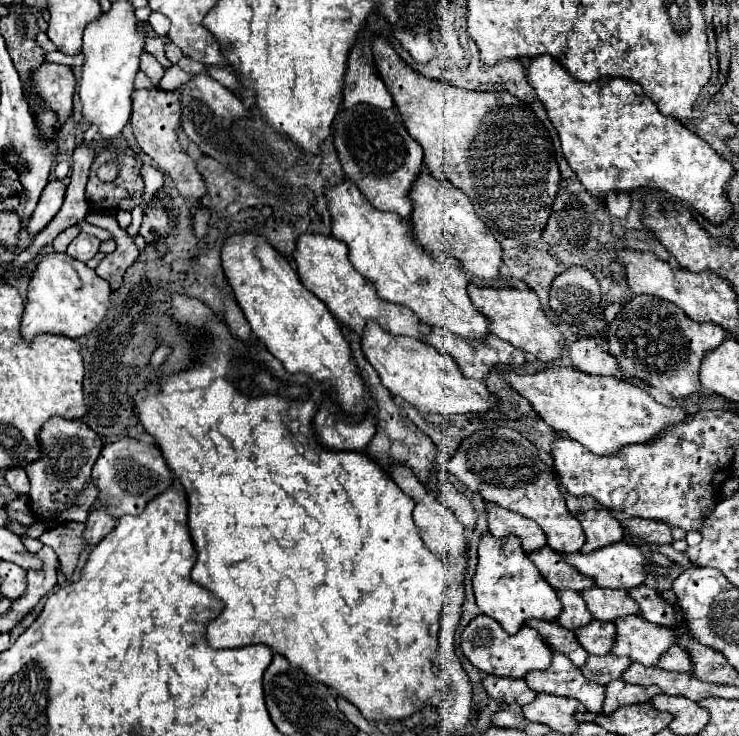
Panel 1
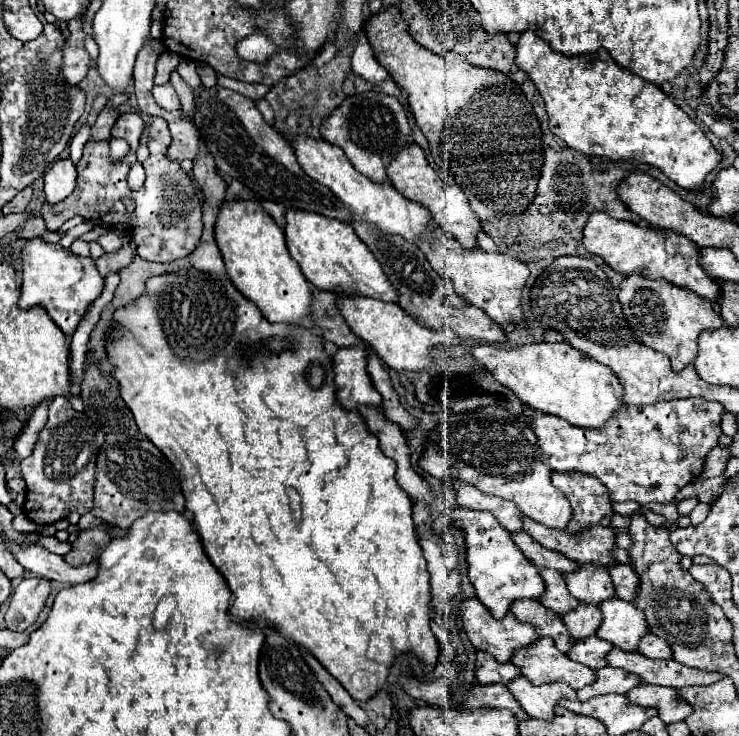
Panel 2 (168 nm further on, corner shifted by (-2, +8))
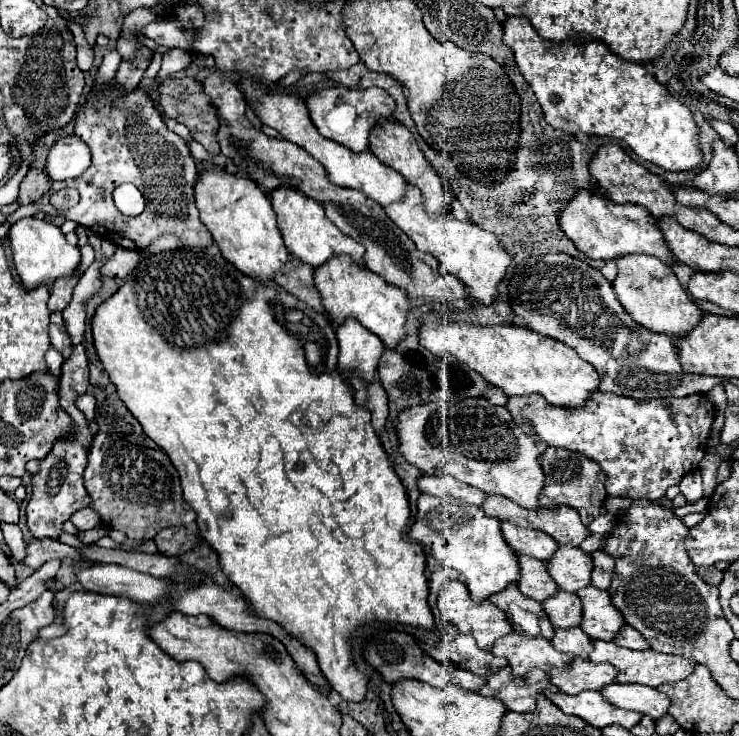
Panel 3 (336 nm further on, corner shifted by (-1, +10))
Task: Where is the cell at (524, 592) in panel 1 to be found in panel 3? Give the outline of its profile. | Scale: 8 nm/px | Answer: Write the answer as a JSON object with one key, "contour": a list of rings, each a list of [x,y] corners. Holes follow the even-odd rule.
{"contour":[[[422,493],[418,499],[418,515],[408,535],[430,547],[436,559],[438,551],[444,551],[448,565],[466,579],[472,601],[486,601],[490,595],[506,589],[506,585],[520,581],[518,557],[502,537],[500,521],[488,517],[476,505],[468,505],[452,497],[438,499]]]}

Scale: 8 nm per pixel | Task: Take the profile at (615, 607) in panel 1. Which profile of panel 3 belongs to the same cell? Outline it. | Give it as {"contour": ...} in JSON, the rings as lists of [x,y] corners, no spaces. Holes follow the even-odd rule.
{"contour":[[[562,545],[546,565],[548,565],[548,573],[554,577],[558,587],[568,593],[576,593],[578,589],[590,585],[590,577],[594,569],[592,557],[584,553],[580,547]]]}

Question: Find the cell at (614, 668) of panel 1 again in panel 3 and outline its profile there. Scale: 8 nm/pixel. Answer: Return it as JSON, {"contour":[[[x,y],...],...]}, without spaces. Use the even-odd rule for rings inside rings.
{"contour":[[[580,627],[556,629],[556,635],[552,639],[552,645],[560,653],[572,653],[572,655],[582,657],[582,659],[588,659],[590,649],[594,649],[592,639],[586,637],[586,633],[582,633]]]}

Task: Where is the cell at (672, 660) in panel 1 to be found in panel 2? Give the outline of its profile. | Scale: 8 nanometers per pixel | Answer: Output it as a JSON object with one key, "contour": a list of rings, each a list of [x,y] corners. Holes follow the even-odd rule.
{"contour":[[[645,633],[639,641],[639,647],[637,651],[649,659],[671,659],[671,649],[669,649],[669,643],[663,643],[663,639],[651,635],[651,633]]]}

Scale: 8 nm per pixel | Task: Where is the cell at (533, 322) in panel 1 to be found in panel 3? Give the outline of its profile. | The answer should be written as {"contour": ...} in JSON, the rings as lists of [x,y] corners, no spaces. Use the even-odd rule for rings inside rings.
{"contour":[[[408,185],[408,193],[400,203],[392,203],[384,211],[402,231],[408,233],[420,251],[426,251],[438,259],[444,273],[462,279],[466,287],[470,287],[470,295],[478,301],[478,305],[492,305],[498,299],[498,287],[506,277],[508,267],[512,265],[512,257],[500,247],[496,235],[480,229],[478,225],[462,223],[452,213],[446,213],[440,219],[432,219],[426,213],[422,195],[414,185]]]}

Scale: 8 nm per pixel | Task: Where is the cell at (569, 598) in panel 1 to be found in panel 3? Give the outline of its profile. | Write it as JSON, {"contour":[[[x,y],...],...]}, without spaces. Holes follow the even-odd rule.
{"contour":[[[518,555],[518,561],[520,561],[520,573],[522,573],[522,577],[518,581],[518,589],[526,597],[532,597],[542,603],[558,591],[556,581],[550,577],[550,573],[546,569],[546,563],[542,563],[534,557],[528,557],[528,555]]]}

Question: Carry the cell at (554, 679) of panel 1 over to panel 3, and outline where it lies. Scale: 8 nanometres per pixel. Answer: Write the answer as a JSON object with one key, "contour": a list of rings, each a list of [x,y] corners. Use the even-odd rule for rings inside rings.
{"contour":[[[510,633],[494,643],[492,653],[504,657],[512,669],[514,677],[524,677],[530,669],[540,667],[544,671],[550,669],[566,669],[574,657],[568,653],[556,651],[550,641],[544,637],[526,637],[522,633]]]}

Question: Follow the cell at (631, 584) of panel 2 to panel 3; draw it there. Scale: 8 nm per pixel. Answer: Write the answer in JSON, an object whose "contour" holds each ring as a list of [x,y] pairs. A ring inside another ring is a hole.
{"contour":[[[594,551],[592,561],[594,561],[592,585],[598,589],[610,589],[610,581],[614,577],[614,559],[604,551]]]}

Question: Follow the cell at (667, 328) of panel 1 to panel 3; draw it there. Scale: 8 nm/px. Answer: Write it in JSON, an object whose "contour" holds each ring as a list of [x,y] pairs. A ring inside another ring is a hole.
{"contour":[[[630,255],[630,257],[620,257],[616,265],[618,265],[618,277],[612,281],[612,287],[622,307],[634,321],[638,321],[638,325],[654,333],[686,337],[704,317],[704,313],[696,307],[696,303],[686,295],[684,287],[678,283],[678,277],[674,275],[672,267],[662,263],[658,257]]]}

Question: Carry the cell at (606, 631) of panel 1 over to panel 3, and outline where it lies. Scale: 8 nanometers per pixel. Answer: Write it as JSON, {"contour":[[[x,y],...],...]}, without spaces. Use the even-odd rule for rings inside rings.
{"contour":[[[558,591],[554,597],[546,599],[542,603],[550,623],[556,629],[566,629],[566,627],[580,627],[582,621],[582,601],[578,601],[576,593],[566,593]]]}

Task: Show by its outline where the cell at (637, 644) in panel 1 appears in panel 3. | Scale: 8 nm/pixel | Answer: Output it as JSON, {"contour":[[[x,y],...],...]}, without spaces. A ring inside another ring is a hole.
{"contour":[[[586,587],[578,591],[582,605],[584,605],[584,617],[582,617],[582,631],[586,631],[590,637],[594,639],[602,639],[602,641],[612,641],[618,633],[618,629],[622,629],[622,625],[626,625],[624,617],[618,613],[618,609],[614,609],[608,591],[596,589],[596,587]]]}

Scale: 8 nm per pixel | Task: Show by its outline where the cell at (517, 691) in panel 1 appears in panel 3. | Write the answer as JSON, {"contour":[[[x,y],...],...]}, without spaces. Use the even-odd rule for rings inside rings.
{"contour":[[[458,635],[454,641],[442,643],[440,649],[432,649],[432,647],[424,647],[424,651],[432,657],[436,657],[438,661],[442,659],[452,659],[456,665],[460,665],[466,671],[472,671],[474,675],[486,677],[488,671],[494,669],[502,669],[508,665],[506,659],[492,655],[490,651],[482,651],[478,649],[474,637],[470,635]]]}

